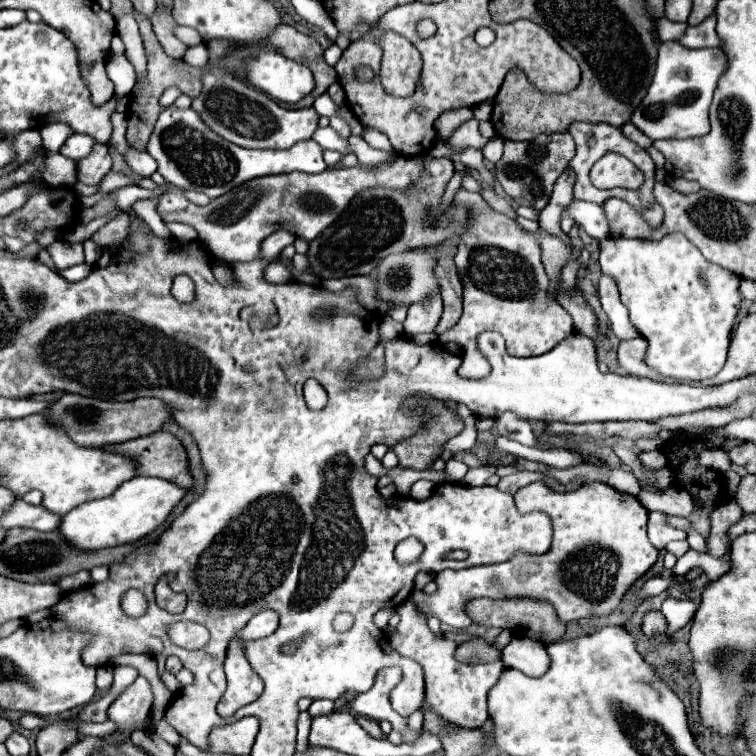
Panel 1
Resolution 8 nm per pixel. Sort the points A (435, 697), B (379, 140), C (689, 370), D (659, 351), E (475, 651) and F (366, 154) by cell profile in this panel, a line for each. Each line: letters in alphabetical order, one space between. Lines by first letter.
A
B
C D
E
F

